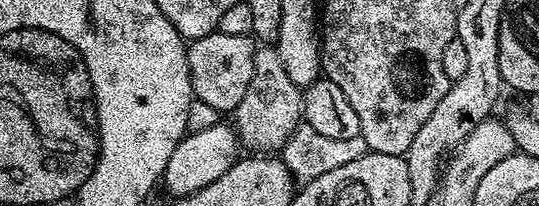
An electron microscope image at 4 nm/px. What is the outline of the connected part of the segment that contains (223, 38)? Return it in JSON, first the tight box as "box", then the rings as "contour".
{"box":[187,30,257,114],"contour":[[[217,30],[187,44],[187,61],[191,75],[191,90],[195,100],[213,106],[220,114],[234,113],[249,90],[249,78],[253,78],[253,58],[257,44],[251,36],[221,34]]]}

